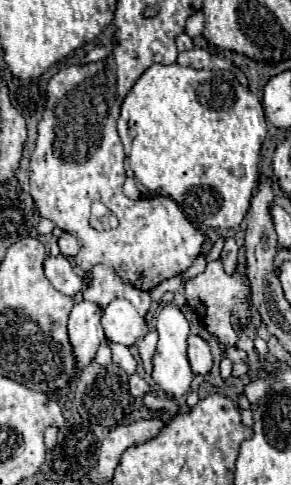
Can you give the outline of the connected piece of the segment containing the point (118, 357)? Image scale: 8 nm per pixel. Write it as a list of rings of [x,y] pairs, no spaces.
[[[106,339],[106,343],[110,345],[110,349],[112,349],[112,361],[116,363],[116,365],[120,365],[128,375],[134,375],[136,373],[136,359],[134,359],[134,355],[130,353],[130,349],[128,347],[124,347],[124,345],[118,345],[118,343],[112,343],[112,341],[108,341]]]

